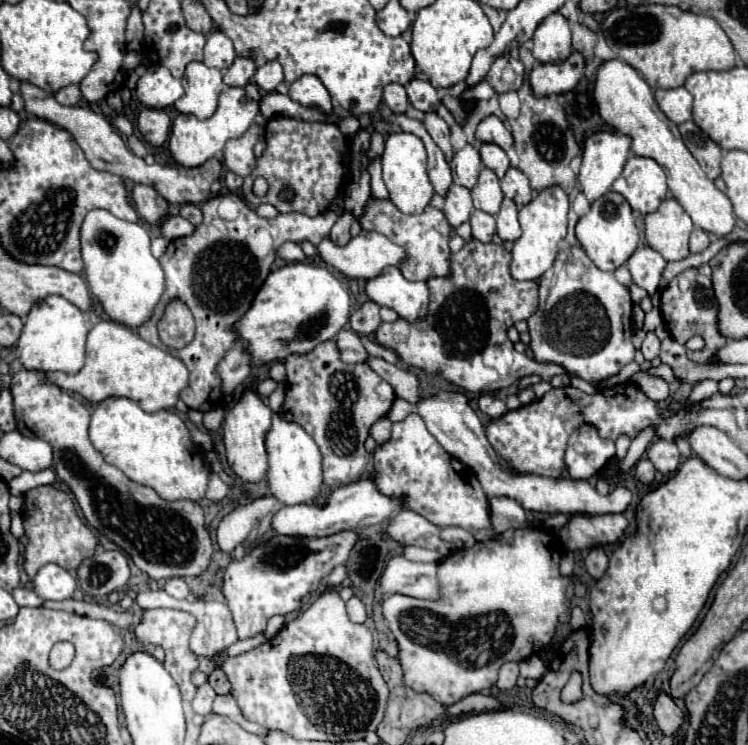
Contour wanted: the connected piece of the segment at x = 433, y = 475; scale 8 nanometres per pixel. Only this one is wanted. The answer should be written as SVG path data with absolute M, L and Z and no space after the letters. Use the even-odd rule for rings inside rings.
M417 413L395 423L391 439L377 445L373 453L373 473L377 473L377 489L381 489L381 493L387 497L401 497L401 493L405 493L405 509L421 513L421 517L433 521L437 527L455 525L467 531L489 527L489 501L477 477L441 447Z

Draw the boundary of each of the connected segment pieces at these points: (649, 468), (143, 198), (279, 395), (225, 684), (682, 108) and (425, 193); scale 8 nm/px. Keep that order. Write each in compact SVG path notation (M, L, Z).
M639 459L637 461L637 465L635 465L635 475L637 475L637 479L641 481L641 483L651 483L653 481L653 477L655 477L655 467L653 467L653 463L649 461L649 459Z
M133 185L131 201L139 217L143 217L151 225L159 225L167 215L167 201L153 187Z
M279 383L279 387L269 395L269 407L271 407L271 411L279 411L281 409L281 403L283 403L283 395L285 395L285 385L281 385Z
M215 669L211 675L209 675L209 683L211 687L215 689L217 695L229 695L231 689L229 689L229 679L225 677L225 673L221 669Z
M677 87L677 89L657 89L655 91L655 101L659 105L659 109L677 125L685 123L691 119L691 105L693 105L693 97L685 87Z
M403 131L389 135L385 141L385 153L381 157L381 165L383 165L383 181L389 189L389 199L393 201L393 205L407 215L423 213L423 209L433 199L435 191L427 175L427 153L421 139Z

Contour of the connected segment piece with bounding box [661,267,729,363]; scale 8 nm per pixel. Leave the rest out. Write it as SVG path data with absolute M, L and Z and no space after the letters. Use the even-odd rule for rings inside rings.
M695 267L685 269L683 273L679 273L661 293L661 313L665 319L665 325L669 329L669 333L673 335L675 341L683 343L693 337L693 335L701 335L705 339L705 349L703 351L687 351L687 357L695 363L707 363L709 357L713 357L713 353L717 353L717 349L721 349L721 345L725 345L725 341L729 341L725 335L719 333L719 321L717 321L717 299L713 293L713 283L709 277L701 275Z

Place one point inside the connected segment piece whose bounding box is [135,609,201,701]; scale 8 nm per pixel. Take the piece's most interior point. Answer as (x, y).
(170, 629)

